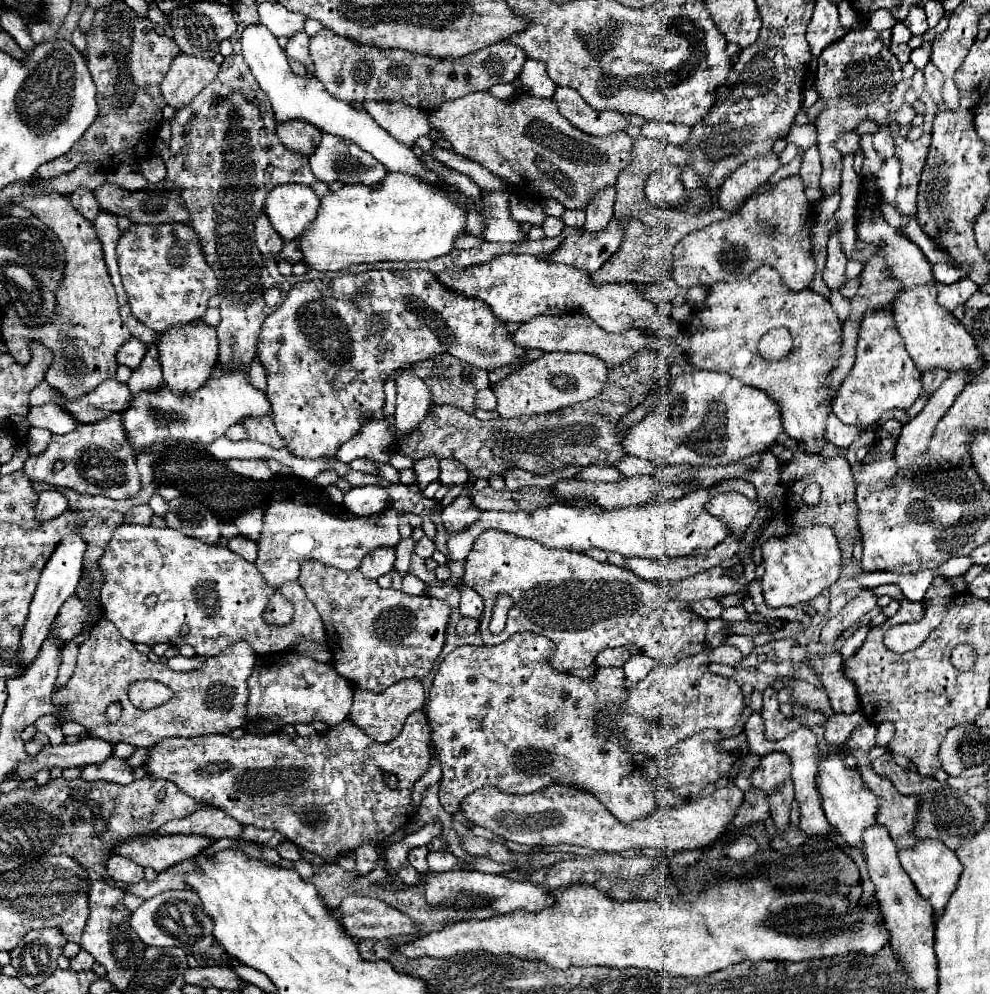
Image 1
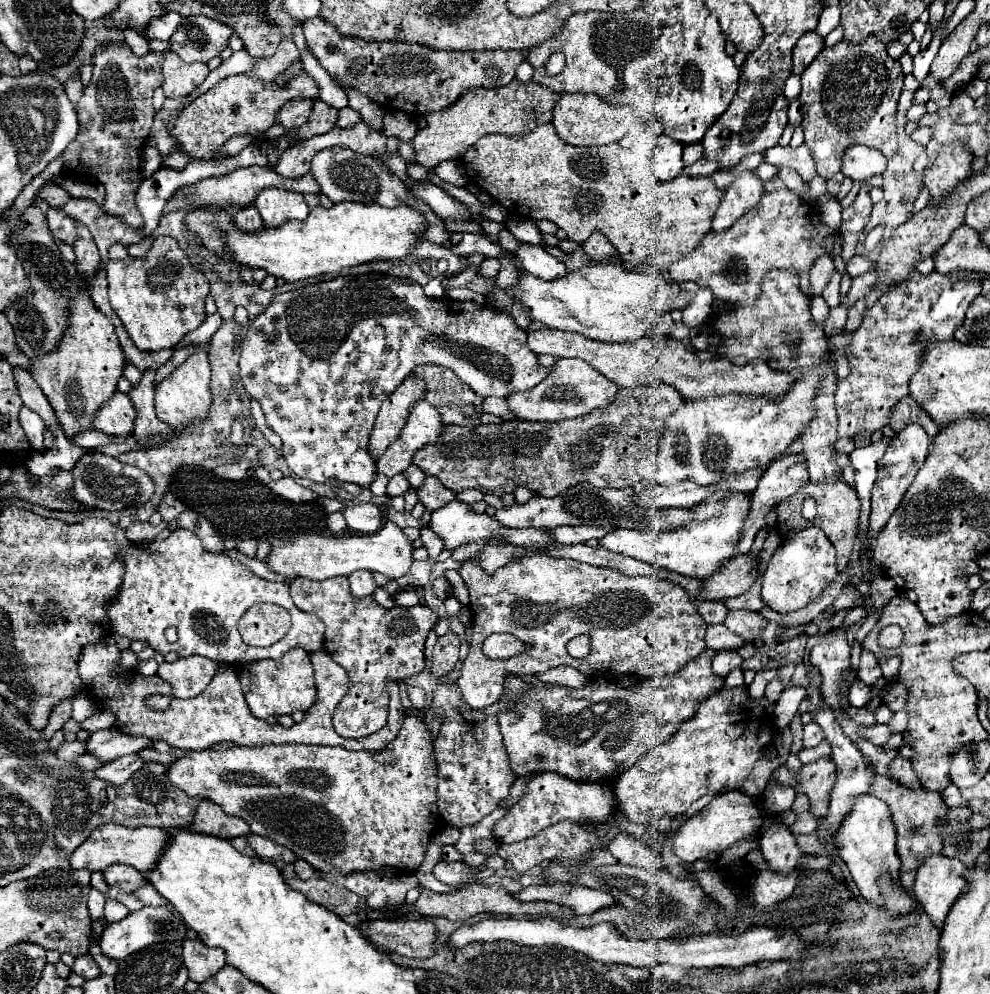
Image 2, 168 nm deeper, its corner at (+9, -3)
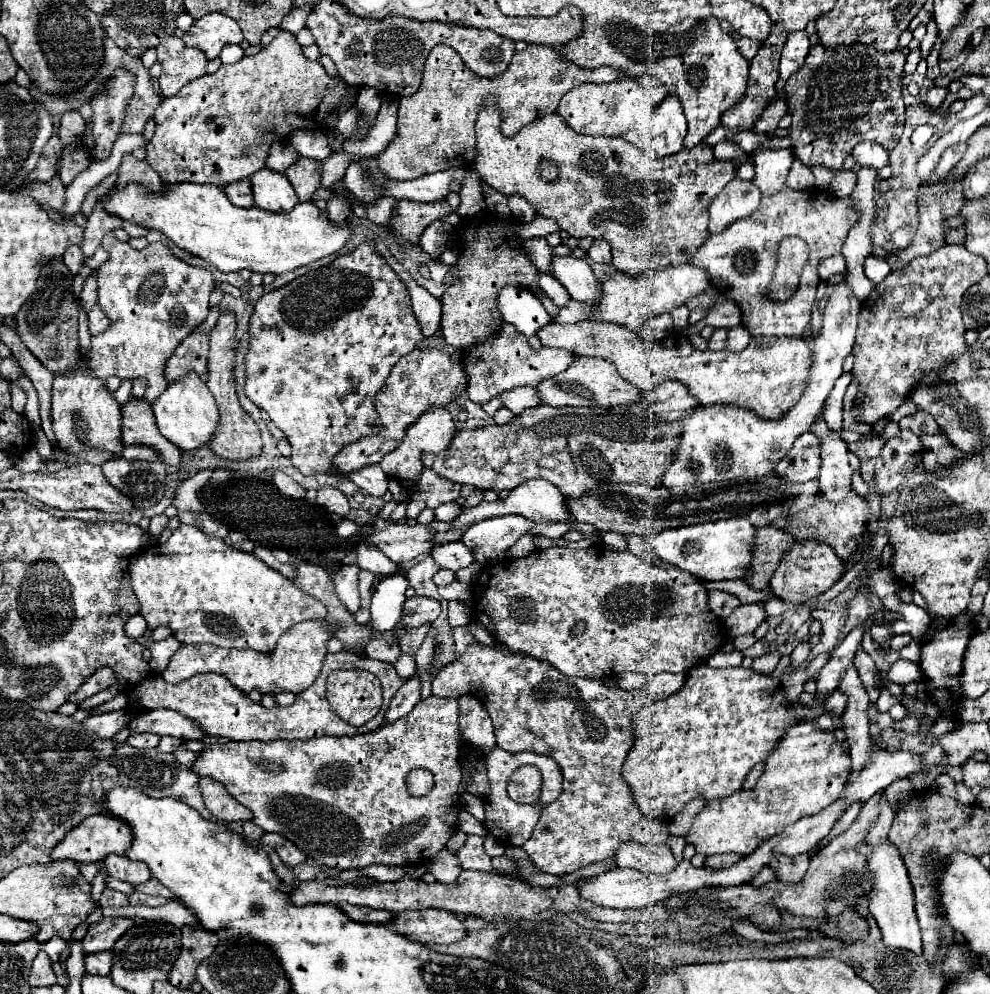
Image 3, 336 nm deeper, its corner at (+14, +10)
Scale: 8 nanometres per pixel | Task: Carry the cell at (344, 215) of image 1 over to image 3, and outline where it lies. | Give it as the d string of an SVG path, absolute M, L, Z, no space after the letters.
M129 183L123 189L111 187L109 193L101 197L101 203L109 215L137 223L149 231L161 231L179 249L209 261L223 273L239 269L263 275L289 273L337 253L351 235L347 223L343 227L329 223L327 211L319 211L315 203L297 203L289 213L273 213L259 207L243 209L233 205L221 187L205 187L197 183L165 185L159 191Z

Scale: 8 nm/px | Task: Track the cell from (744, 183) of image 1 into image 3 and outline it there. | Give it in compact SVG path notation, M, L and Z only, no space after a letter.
M733 179L733 183L727 183L709 207L709 233L721 233L737 219L743 219L757 211L759 199L761 193L757 191L755 183L741 179Z

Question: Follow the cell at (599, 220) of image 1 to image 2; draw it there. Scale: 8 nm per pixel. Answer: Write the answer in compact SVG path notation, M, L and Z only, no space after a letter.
M594 230L594 232L590 234L590 238L588 238L586 242L582 242L582 248L584 248L584 252L586 252L590 258L594 258L594 260L604 258L604 256L610 258L610 256L616 254L614 246L606 240L606 236L604 236L600 230Z

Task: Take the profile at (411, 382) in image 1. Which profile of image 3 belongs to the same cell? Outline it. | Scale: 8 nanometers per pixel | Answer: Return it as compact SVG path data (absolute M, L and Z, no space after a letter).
M437 407L437 411L429 411L429 413L421 415L421 419L417 423L413 423L413 427L409 427L405 441L401 443L401 447L397 451L389 453L385 457L385 461L381 461L381 469L391 479L417 483L419 477L421 477L421 471L425 469L425 465L421 461L421 455L423 453L437 455L437 453L445 451L449 447L449 443L453 441L453 437L455 437L455 421L453 421L451 413L447 409L443 409L443 407Z

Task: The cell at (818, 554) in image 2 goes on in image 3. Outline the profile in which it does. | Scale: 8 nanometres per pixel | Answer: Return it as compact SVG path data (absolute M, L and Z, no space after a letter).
M795 543L789 549L789 555L781 561L771 579L771 591L793 605L801 605L835 585L845 573L845 561L835 555L835 551L825 543Z

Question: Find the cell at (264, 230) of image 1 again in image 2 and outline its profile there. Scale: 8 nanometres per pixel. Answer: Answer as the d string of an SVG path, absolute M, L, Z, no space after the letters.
M252 204L246 206L246 208L242 208L240 212L236 212L234 222L236 222L236 226L238 226L242 232L250 232L250 234L256 234L256 232L260 232L260 230L264 228L262 218L260 218L256 206L252 206Z

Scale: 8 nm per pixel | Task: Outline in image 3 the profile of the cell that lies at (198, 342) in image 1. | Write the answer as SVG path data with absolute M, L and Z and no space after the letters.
M187 375L185 379L171 383L167 391L161 393L157 403L153 403L153 413L161 435L183 451L195 451L207 445L215 437L219 425L219 411L215 399L207 385L197 379L197 375Z

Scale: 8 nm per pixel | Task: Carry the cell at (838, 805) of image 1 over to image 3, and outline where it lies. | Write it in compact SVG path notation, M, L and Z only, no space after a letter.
M883 797L879 821L867 837L867 845L873 847L872 856L869 857L869 873L871 873L871 879L873 879L873 891L869 895L869 911L875 917L879 929L881 929L885 947L903 949L903 951L911 951L915 955L921 955L923 953L923 941L921 941L921 929L919 929L917 915L915 915L913 887L909 883L907 869L903 865L903 860L897 848L887 843L887 831L890 831L894 817L895 811L889 807L887 799Z

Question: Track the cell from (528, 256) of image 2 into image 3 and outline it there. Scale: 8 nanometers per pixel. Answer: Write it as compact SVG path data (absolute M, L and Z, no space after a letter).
M553 257L553 277L561 281L579 303L595 305L601 299L601 283L585 259Z

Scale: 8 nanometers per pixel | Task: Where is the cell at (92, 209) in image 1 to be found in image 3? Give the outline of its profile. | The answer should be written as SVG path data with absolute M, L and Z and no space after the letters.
M69 247L69 251L65 251L63 263L67 265L67 269L69 269L71 277L77 277L79 269L81 269L81 267L83 267L83 263L85 263L85 257L83 257L83 253L81 253L81 249L79 249L79 247Z

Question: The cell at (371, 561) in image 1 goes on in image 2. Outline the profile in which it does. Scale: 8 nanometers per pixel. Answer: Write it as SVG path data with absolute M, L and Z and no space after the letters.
M356 570L348 576L348 580L350 580L350 590L356 598L372 594L376 588L376 580L374 580L374 574L370 570Z

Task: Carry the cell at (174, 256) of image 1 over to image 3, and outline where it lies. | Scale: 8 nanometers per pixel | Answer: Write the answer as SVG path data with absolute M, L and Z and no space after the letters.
M107 233L103 247L109 251L109 261L97 269L97 303L109 319L105 333L91 337L91 361L89 367L97 379L111 375L119 379L145 379L145 401L155 403L157 397L167 389L163 375L167 359L175 353L177 345L209 315L209 295L215 289L213 273L201 267L191 267L177 257L163 243L151 243L137 251L129 243L121 243L113 233Z

